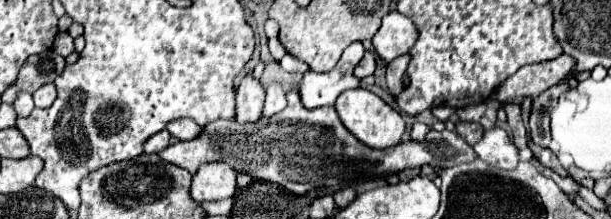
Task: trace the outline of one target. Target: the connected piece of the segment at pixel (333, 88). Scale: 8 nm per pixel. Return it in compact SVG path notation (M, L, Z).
M353 43L347 47L347 51L341 55L339 63L327 71L327 73L315 73L307 71L299 83L299 93L301 101L307 109L323 107L323 105L333 105L335 99L347 91L347 89L357 89L361 85L359 77L353 75L353 69L363 57L363 45Z

